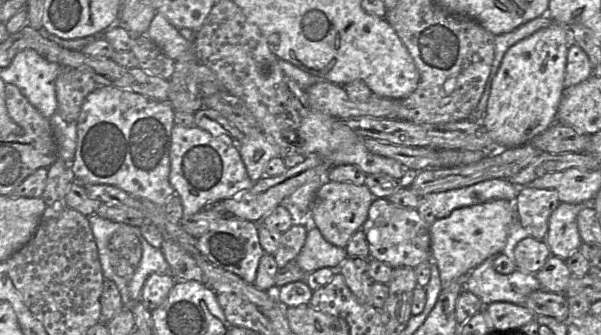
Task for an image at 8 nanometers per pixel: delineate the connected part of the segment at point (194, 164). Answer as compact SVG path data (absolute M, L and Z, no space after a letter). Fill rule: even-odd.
M174 125L171 133L169 182L181 199L182 217L190 217L207 203L231 198L254 184L235 143L214 137L196 126L185 128L178 125Z

